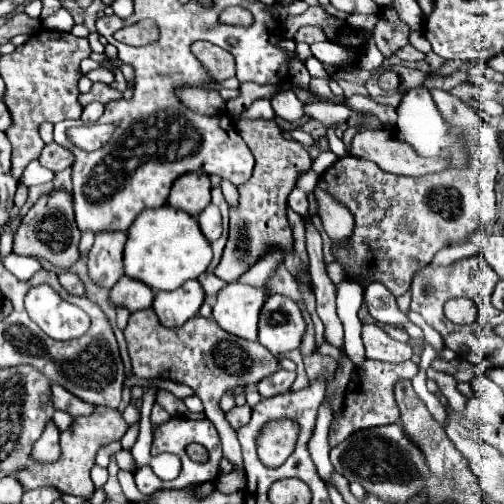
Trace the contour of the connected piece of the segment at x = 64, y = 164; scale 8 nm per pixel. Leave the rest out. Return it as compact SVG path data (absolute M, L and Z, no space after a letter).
M52 142L52 144L46 144L42 154L40 154L40 164L50 168L52 172L60 172L60 170L66 170L66 168L72 168L74 164L74 156L70 150L66 150L64 146Z

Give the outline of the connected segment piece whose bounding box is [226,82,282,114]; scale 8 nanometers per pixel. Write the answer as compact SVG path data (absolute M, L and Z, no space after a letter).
M244 82L244 84L240 84L240 94L238 94L238 98L228 100L228 102L226 102L226 108L228 108L230 112L238 114L238 112L246 110L254 100L260 100L260 98L272 98L274 92L278 92L278 90L282 90L282 88L278 88L278 86L270 86L270 84L260 86L260 84Z

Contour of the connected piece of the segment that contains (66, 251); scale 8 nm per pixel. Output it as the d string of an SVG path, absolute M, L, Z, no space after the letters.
M64 188L50 190L38 198L38 202L28 210L22 218L16 234L12 254L30 256L50 262L54 268L68 270L78 260L78 240L80 230L74 222L74 208L72 208L72 194Z

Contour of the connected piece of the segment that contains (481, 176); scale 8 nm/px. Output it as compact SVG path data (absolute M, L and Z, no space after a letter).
M430 88L430 94L444 118L470 138L472 158L466 168L410 178L384 172L370 160L346 156L336 160L318 180L318 188L326 190L354 216L352 236L346 242L332 242L334 260L350 280L364 278L368 284L380 282L396 298L410 290L414 274L430 264L440 248L466 240L482 226L484 208L490 210L488 220L494 218L494 182L498 170L494 156L490 156L482 144L478 146L472 132L480 124L480 116L470 104L446 90Z

